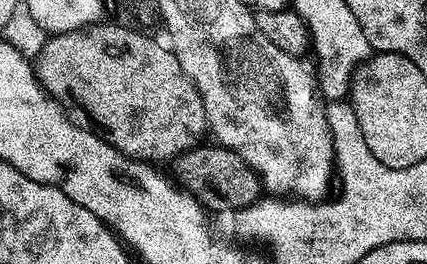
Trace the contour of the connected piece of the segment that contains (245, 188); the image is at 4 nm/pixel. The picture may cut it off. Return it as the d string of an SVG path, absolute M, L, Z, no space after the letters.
M217 144L206 145L193 146L191 150L186 150L173 159L175 174L173 177L177 185L193 198L197 198L210 212L213 210L237 212L257 202L263 188L254 169L246 166L244 160L240 160L240 156L236 156L236 152L232 152L228 147Z

